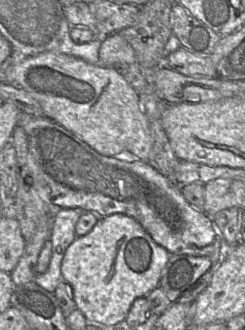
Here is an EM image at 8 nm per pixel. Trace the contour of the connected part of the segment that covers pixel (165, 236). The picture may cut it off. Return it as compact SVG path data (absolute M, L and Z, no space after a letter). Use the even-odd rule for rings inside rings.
M22 112L18 126L26 132L29 152L41 171L45 190L54 207L79 208L86 212L94 212L100 218L117 213L132 217L171 255L224 255L225 243L215 227L213 217L192 207L185 200L181 187L164 176L150 162L137 159L128 161L101 155L76 134L47 117L36 117Z

